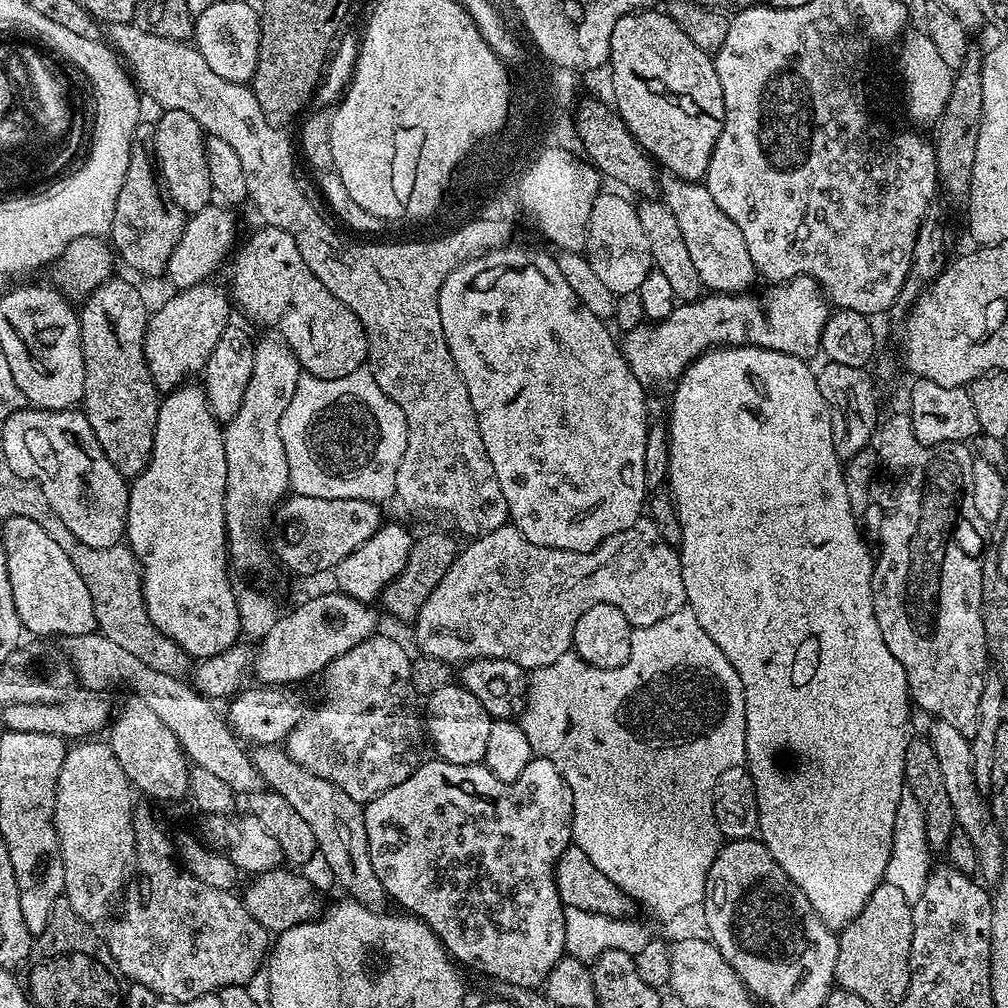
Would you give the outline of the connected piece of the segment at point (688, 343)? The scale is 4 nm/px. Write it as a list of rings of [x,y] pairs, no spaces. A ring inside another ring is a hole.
[[[796,276],[793,280],[773,283],[765,292],[753,294],[704,294],[688,303],[677,303],[665,320],[657,320],[651,326],[639,326],[623,333],[622,351],[624,361],[630,366],[634,378],[649,393],[671,393],[681,374],[695,360],[712,348],[765,348],[782,354],[811,361],[815,352],[821,351],[822,332],[830,315],[830,301],[824,289],[813,276]]]

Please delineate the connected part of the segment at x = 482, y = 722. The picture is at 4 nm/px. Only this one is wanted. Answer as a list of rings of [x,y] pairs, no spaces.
[[[457,683],[438,687],[424,702],[425,735],[439,759],[455,765],[481,763],[493,718],[472,692]]]

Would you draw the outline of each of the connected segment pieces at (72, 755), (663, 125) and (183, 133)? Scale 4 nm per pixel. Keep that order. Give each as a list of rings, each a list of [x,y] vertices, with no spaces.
[[[88,738],[83,742],[73,743],[76,745],[68,748],[66,758],[62,762],[62,774],[58,774],[54,810],[62,866],[66,870],[63,899],[70,902],[78,918],[93,926],[99,925],[99,920],[107,921],[113,915],[112,907],[115,906],[116,899],[124,888],[124,879],[127,878],[128,871],[133,871],[136,859],[136,831],[132,825],[133,786],[126,778],[122,766],[118,766],[118,758],[114,758],[111,747],[107,743],[99,744],[96,740],[99,739]]]
[[[656,11],[626,14],[618,18],[614,34],[610,34],[608,58],[612,68],[612,96],[616,99],[614,110],[628,127],[629,134],[661,169],[664,167],[671,175],[684,180],[700,182],[707,177],[710,158],[724,125],[722,82],[718,82],[713,57],[698,50],[667,14]]]
[[[164,110],[159,114],[160,121],[156,124],[150,148],[154,153],[154,164],[158,169],[163,191],[167,199],[177,204],[186,214],[202,210],[214,200],[210,167],[207,165],[205,130],[196,119],[186,114],[186,110]]]

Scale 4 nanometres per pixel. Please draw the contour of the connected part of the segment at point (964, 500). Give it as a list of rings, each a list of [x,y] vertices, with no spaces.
[[[907,414],[890,417],[888,425],[886,425],[885,428],[883,425],[883,427],[879,429],[878,451],[880,453],[880,467],[878,469],[878,483],[874,488],[874,504],[877,509],[880,507],[881,510],[884,511],[884,517],[880,520],[880,552],[878,548],[878,555],[875,557],[874,567],[872,569],[872,601],[874,602],[874,618],[878,618],[878,630],[882,630],[882,639],[886,642],[886,646],[890,646],[890,654],[894,654],[894,658],[898,658],[898,662],[902,662],[902,670],[906,670],[906,682],[908,683],[908,695],[911,703],[915,706],[921,707],[924,711],[928,711],[935,719],[950,722],[950,726],[954,726],[958,729],[958,734],[971,738],[978,730],[978,702],[982,698],[984,678],[990,668],[988,643],[986,642],[986,634],[984,633],[984,577],[986,575],[986,567],[984,568],[983,560],[984,547],[986,547],[987,544],[989,547],[990,544],[990,526],[985,520],[978,518],[978,509],[974,506],[974,478],[972,477],[972,461],[974,456],[970,451],[969,445],[964,442],[959,444],[923,444],[922,442],[918,442],[918,438],[912,429],[912,417]]]

